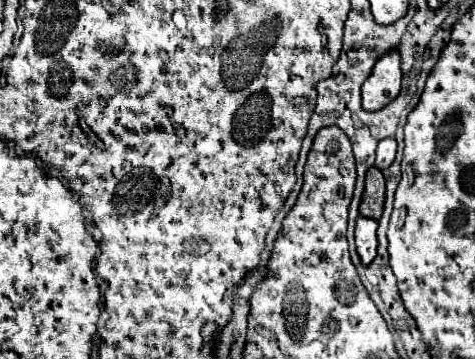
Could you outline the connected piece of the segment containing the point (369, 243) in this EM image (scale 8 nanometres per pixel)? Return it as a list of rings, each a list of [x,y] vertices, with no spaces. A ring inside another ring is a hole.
[[[358,216],[356,220],[356,252],[364,266],[368,266],[376,256],[376,228],[378,222],[372,218]]]

